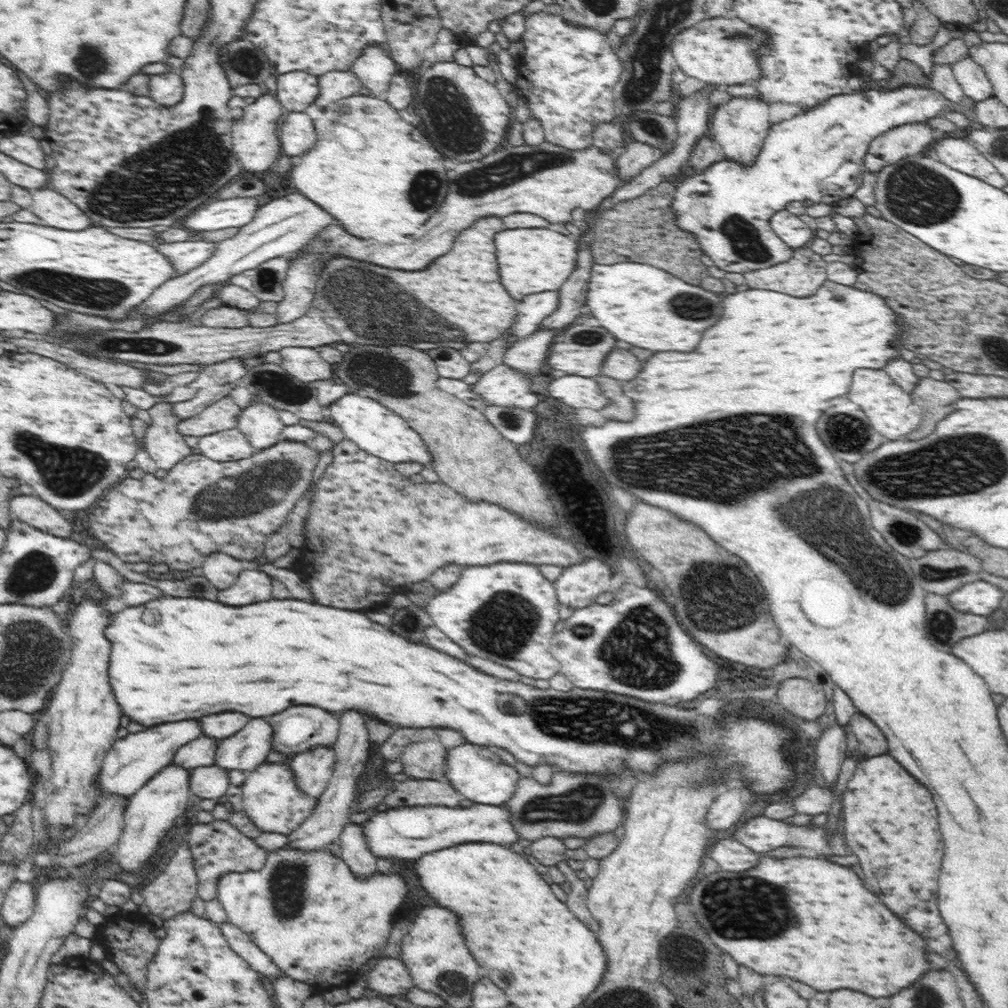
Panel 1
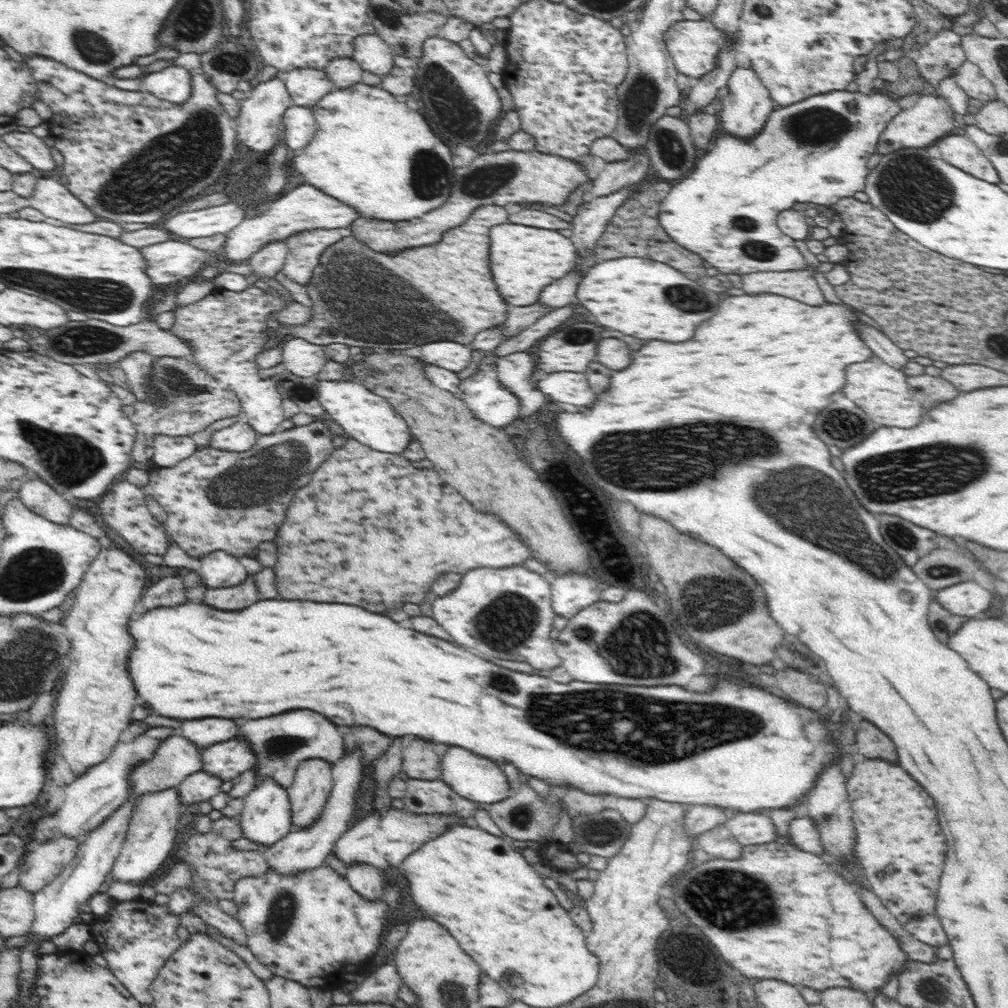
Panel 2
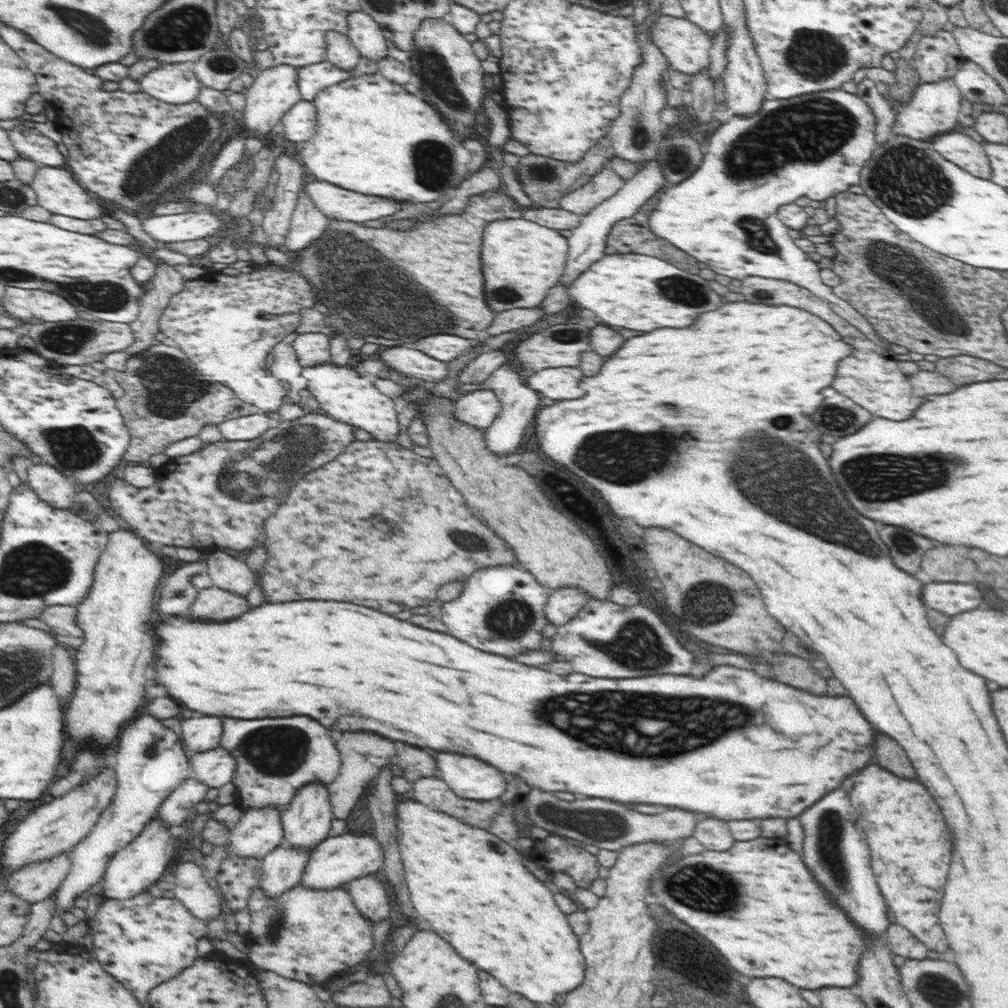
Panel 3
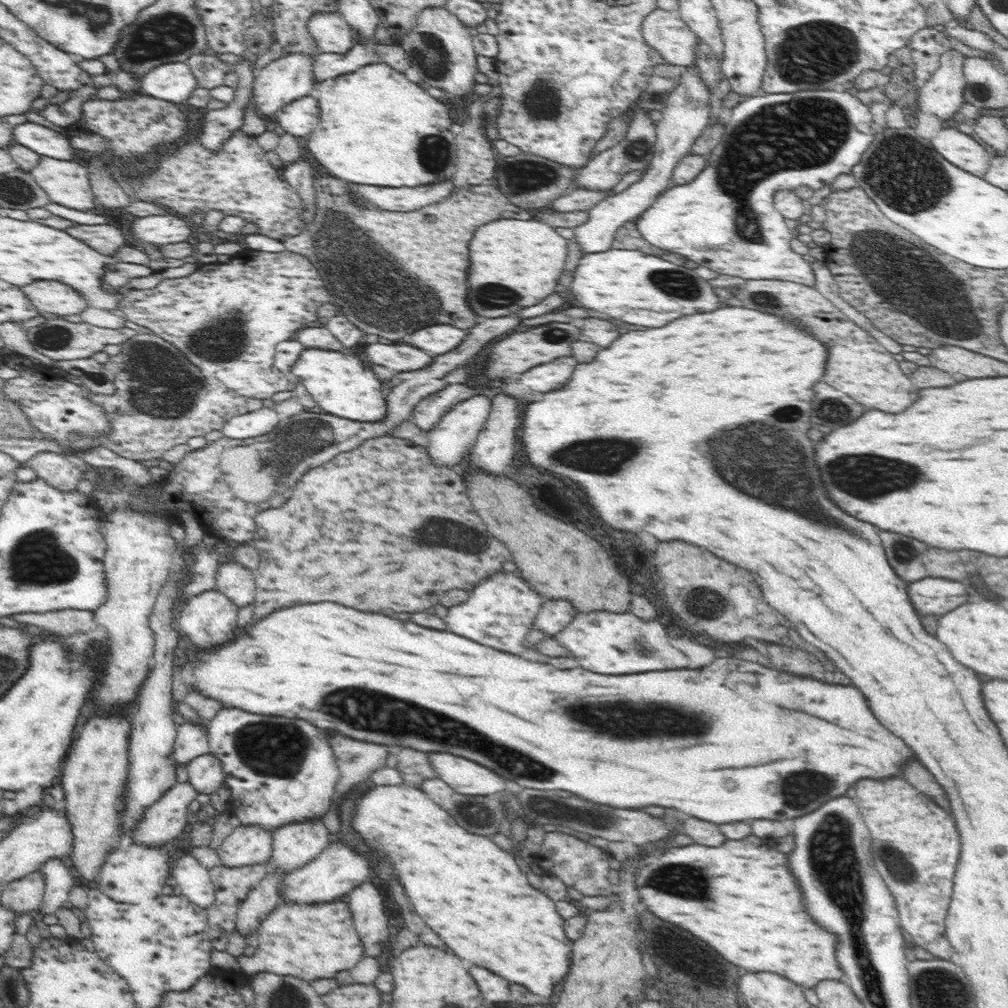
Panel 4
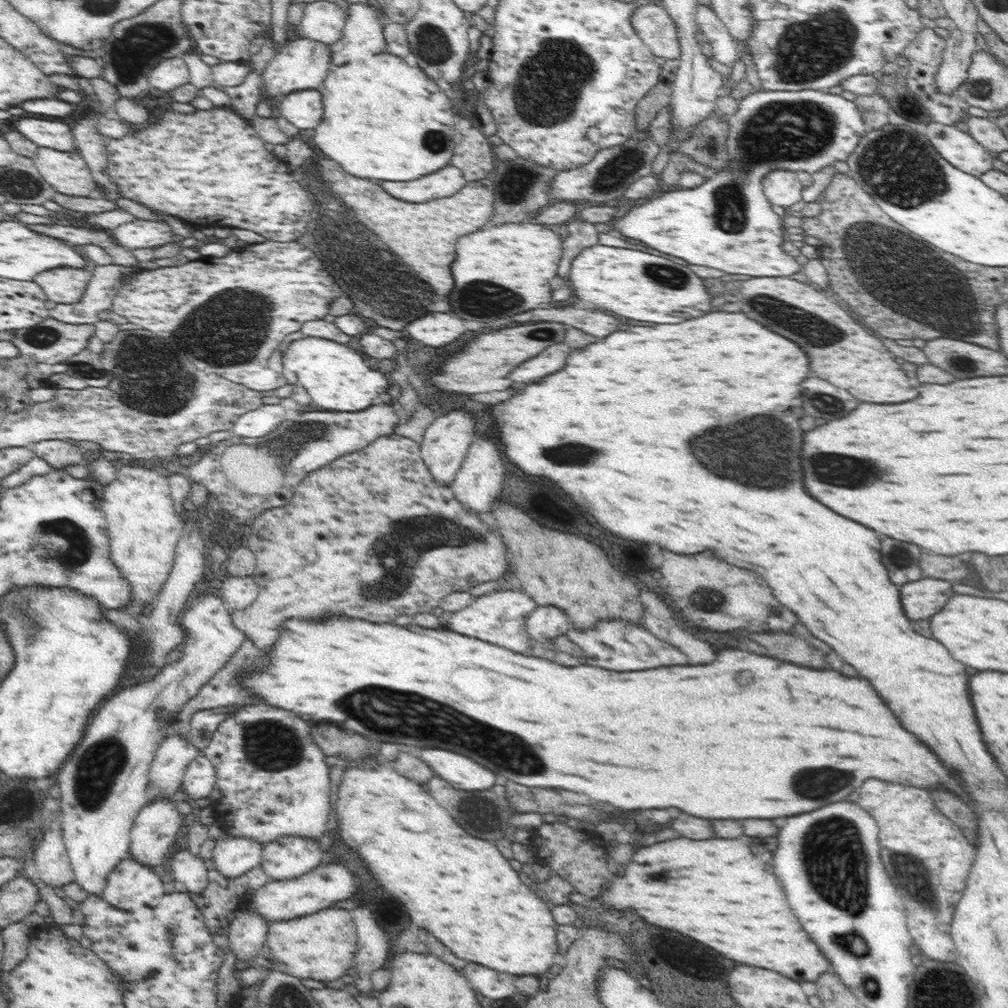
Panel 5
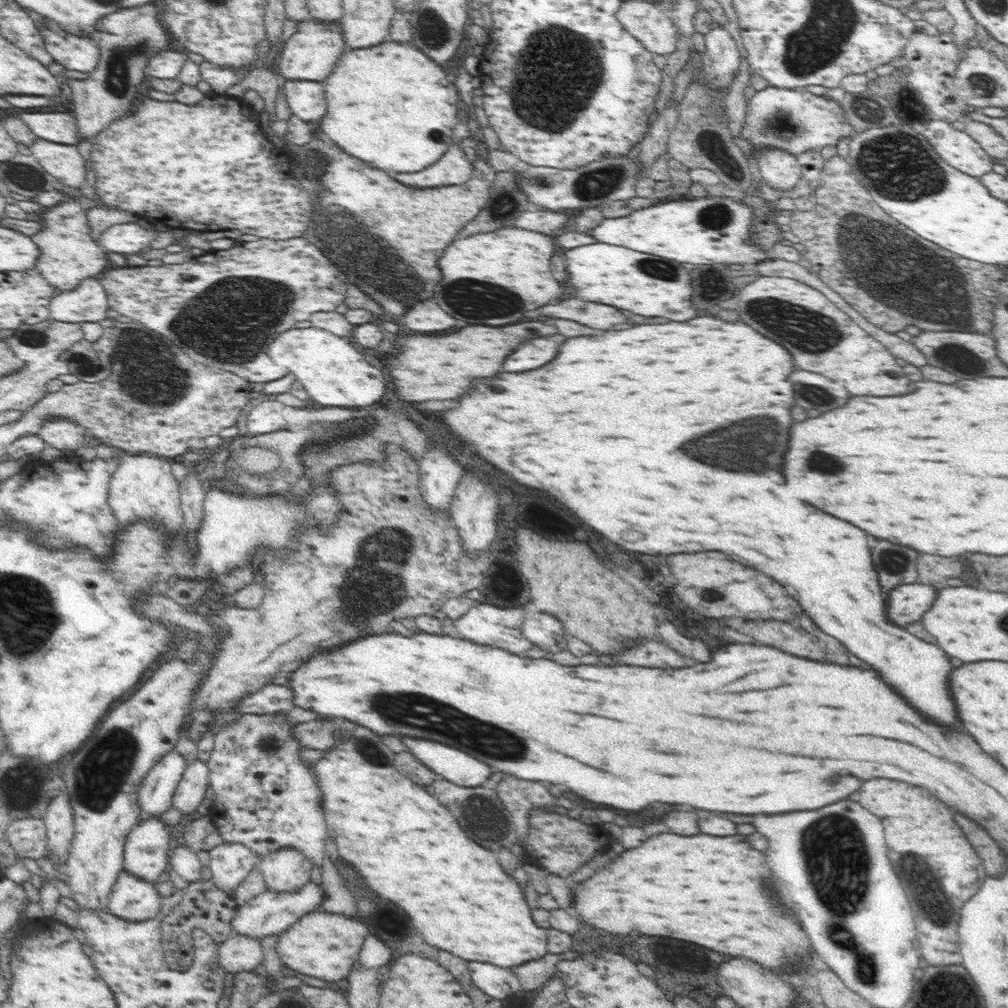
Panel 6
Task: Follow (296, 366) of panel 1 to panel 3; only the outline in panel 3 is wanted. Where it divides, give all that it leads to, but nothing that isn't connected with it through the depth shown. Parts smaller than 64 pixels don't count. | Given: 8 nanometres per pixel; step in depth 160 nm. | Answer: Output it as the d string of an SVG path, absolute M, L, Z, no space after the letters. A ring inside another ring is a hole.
M326 332L299 333L292 343L302 367L328 363L331 358L330 339Z

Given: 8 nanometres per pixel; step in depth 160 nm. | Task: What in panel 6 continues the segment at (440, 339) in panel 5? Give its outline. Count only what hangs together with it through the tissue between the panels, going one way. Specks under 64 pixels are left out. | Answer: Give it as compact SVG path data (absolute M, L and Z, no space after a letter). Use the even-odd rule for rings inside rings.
M424 300L408 308L408 312L402 318L402 324L414 332L432 334L432 332L440 332L440 330L448 330L456 326L456 318L440 310L436 302Z

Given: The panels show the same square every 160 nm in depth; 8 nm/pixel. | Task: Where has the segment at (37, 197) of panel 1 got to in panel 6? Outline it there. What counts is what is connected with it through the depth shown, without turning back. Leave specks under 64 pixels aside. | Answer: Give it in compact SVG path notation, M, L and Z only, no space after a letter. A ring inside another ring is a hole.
M36 137L29 149L39 166L62 185L74 189L85 185L86 162L77 145L58 144Z

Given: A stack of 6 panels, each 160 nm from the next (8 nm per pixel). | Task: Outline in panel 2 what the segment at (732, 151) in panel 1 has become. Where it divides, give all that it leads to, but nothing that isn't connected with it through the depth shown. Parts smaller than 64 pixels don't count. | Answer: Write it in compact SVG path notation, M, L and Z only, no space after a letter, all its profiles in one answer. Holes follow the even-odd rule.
M738 67L734 70L728 79L727 87L729 95L722 100L722 111L716 114L720 132L740 139L751 139L764 128L764 123L769 119L768 115L774 110L776 102L770 98L768 89L760 82L752 67Z

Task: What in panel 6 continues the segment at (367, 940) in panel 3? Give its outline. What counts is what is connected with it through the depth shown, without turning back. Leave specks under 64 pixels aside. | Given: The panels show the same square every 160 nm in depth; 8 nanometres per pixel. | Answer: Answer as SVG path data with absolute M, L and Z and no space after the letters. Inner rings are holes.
M314 911L300 917L288 930L277 935L276 952L288 968L335 985L338 980L344 980L350 974L352 964L358 960L358 952L366 934L368 928L354 918L327 911Z

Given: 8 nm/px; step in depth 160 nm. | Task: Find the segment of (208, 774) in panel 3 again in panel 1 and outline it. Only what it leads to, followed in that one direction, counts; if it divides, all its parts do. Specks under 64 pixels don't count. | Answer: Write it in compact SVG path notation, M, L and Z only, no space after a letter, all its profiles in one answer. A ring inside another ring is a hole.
M264 718L250 720L246 728L220 740L215 765L226 771L255 770L267 762L266 757L272 751L272 735L273 730Z

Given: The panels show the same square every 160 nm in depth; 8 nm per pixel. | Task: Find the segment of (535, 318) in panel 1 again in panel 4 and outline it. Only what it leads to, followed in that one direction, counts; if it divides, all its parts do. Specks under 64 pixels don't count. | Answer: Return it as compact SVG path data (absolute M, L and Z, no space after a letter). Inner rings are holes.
M694 65L682 67L684 72L673 82L671 93L668 95L662 112L662 120L656 125L656 144L654 144L654 158L649 168L642 172L643 178L632 184L627 190L608 195L604 200L595 204L589 212L589 220L581 226L574 227L574 241L580 243L584 252L606 252L612 249L614 235L618 228L629 221L638 219L647 208L650 208L658 195L669 188L669 182L673 176L676 164L687 156L692 144L702 134L702 130L708 126L712 110L710 109L711 88L704 83L700 73Z

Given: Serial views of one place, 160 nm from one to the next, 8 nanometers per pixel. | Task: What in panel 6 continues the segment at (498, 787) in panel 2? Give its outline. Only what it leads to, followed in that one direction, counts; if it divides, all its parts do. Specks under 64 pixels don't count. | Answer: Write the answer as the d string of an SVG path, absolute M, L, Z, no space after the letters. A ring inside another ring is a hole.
M402 738L402 742L421 764L458 786L480 787L493 774L488 764L452 746L418 738Z

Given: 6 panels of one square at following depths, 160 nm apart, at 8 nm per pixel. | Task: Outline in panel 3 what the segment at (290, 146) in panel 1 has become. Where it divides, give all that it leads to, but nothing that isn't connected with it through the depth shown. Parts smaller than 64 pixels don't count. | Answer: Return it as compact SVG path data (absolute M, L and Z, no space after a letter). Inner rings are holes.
M300 100L290 107L280 122L284 126L282 134L285 143L291 145L294 142L303 143L310 140L317 127L317 112L313 101Z

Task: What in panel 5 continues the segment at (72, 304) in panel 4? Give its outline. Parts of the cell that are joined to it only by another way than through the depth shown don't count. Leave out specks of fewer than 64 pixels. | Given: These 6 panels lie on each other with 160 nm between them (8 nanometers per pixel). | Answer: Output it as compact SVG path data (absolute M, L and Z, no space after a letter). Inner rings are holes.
M73 245L73 247L87 262L83 269L58 267L51 271L40 272L39 275L35 276L34 281L39 284L47 300L55 303L72 304L84 296L95 265L92 259L85 255L82 245Z

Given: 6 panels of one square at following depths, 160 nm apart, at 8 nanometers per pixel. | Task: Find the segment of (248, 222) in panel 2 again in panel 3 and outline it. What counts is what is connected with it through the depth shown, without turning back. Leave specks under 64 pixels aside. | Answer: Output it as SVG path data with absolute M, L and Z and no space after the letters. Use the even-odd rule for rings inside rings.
M324 181L310 182L304 186L304 190L316 203L322 215L330 220L360 224L392 216L402 209L402 205L394 199L362 195Z

